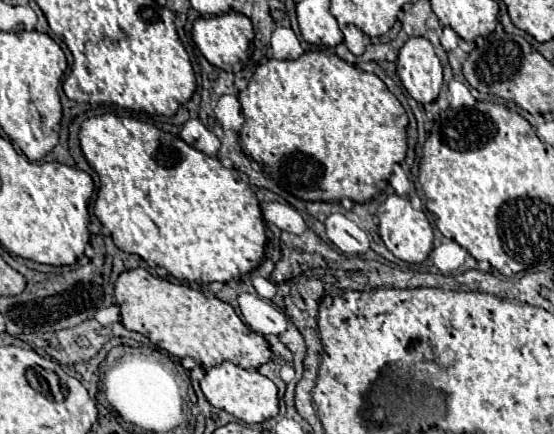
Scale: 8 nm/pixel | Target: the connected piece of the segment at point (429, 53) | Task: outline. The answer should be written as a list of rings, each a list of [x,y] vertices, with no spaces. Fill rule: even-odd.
[[[423,37],[409,39],[399,51],[397,75],[415,101],[433,103],[443,83],[441,63],[433,45]]]

